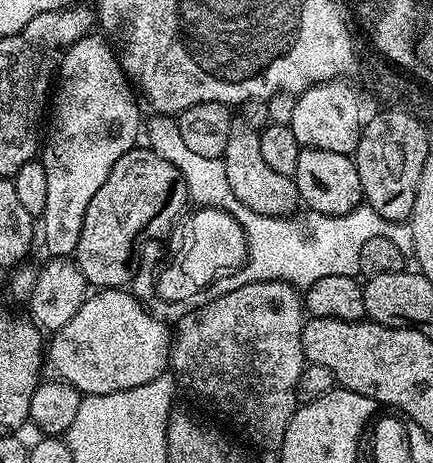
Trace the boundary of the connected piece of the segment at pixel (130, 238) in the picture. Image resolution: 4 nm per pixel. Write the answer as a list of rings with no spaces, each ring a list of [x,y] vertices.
[[[137,147],[122,155],[122,159],[114,163],[114,171],[110,171],[106,183],[98,187],[98,195],[90,199],[90,207],[86,207],[86,219],[82,223],[82,235],[78,239],[74,260],[88,285],[97,290],[127,286],[132,271],[134,275],[132,252],[135,251],[136,244],[139,241],[148,241],[151,237],[162,236],[175,223],[176,216],[185,212],[184,204],[189,204],[189,201],[187,184],[174,163],[167,162],[162,155],[156,154],[149,147]]]

